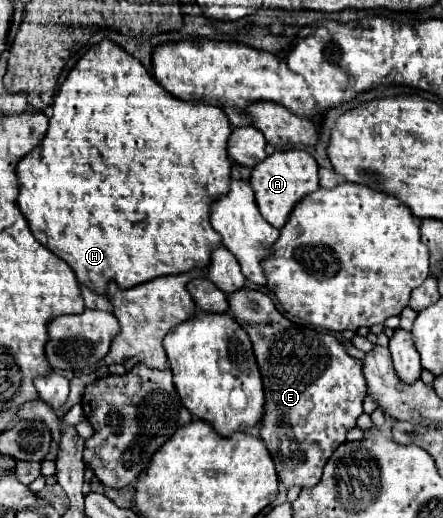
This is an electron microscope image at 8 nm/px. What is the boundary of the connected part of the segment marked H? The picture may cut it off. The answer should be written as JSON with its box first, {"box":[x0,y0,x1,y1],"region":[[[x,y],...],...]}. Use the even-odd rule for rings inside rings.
{"box":[16,39,232,295],"region":[[[104,39],[92,45],[78,59],[74,69],[68,73],[66,81],[58,89],[52,103],[52,111],[54,113],[50,117],[50,125],[44,139],[40,141],[36,149],[32,149],[16,165],[16,177],[20,185],[18,205],[34,237],[72,267],[78,283],[104,295],[108,281],[116,281],[120,289],[130,289],[134,285],[156,279],[160,275],[186,273],[194,267],[206,269],[210,263],[212,247],[218,247],[222,243],[220,235],[210,225],[210,203],[214,197],[230,189],[230,159],[226,155],[226,141],[232,131],[230,131],[228,117],[222,113],[222,109],[208,103],[190,103],[190,101],[180,101],[172,97],[160,83],[156,83],[156,79],[140,65],[140,61],[136,61],[130,53],[126,53],[114,41]]]}

